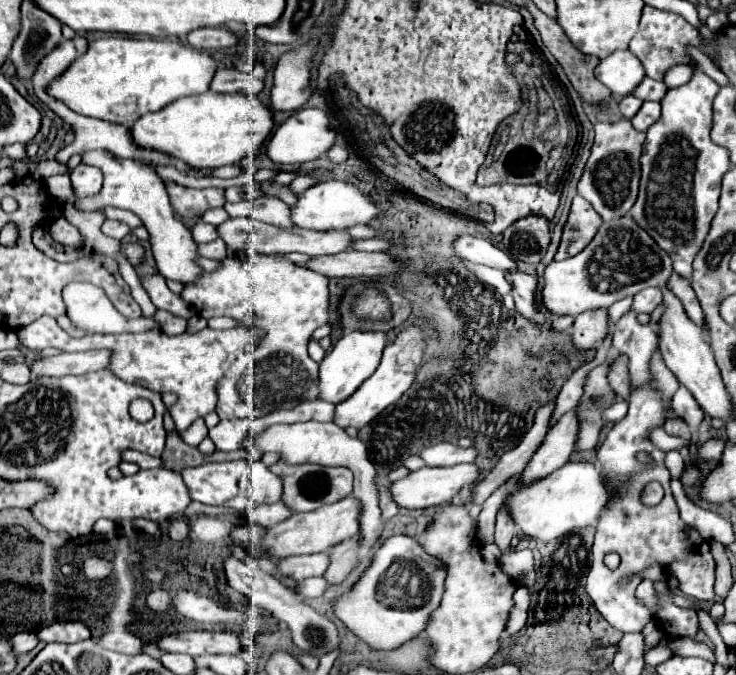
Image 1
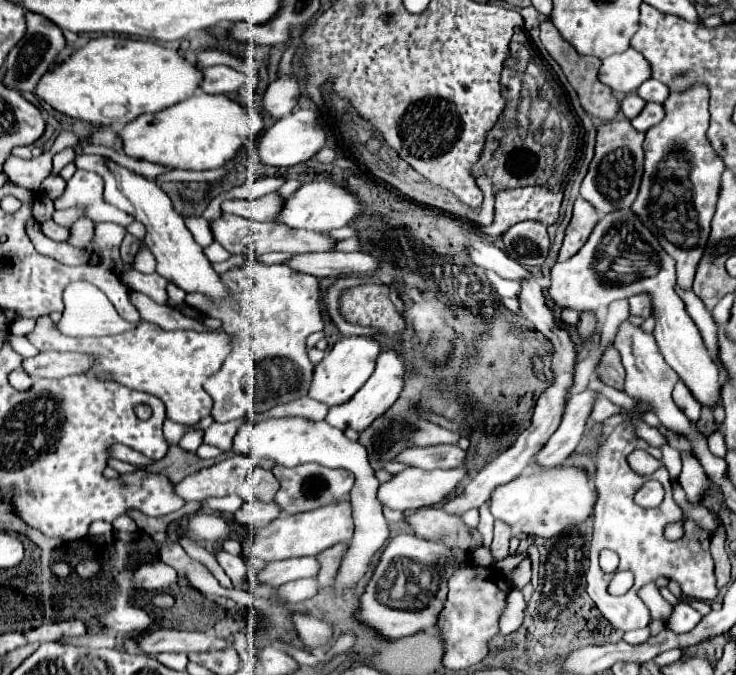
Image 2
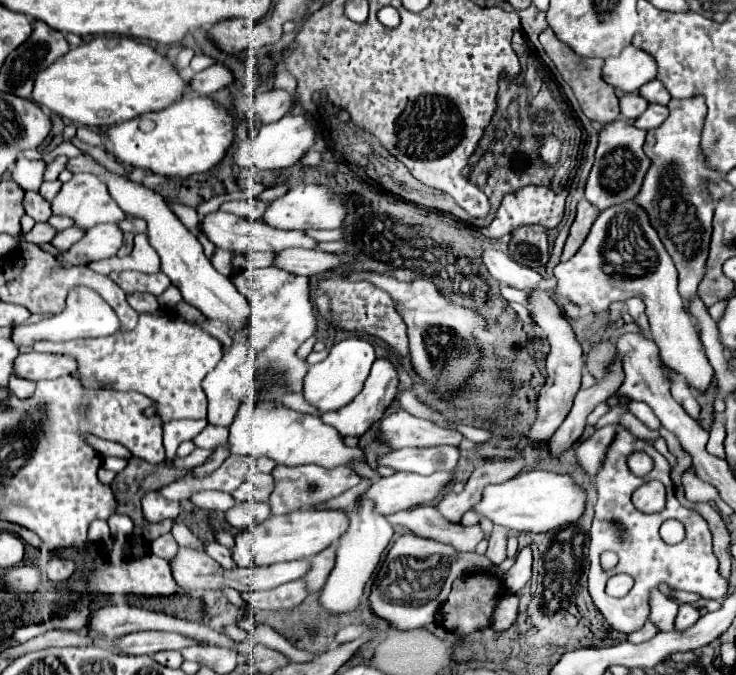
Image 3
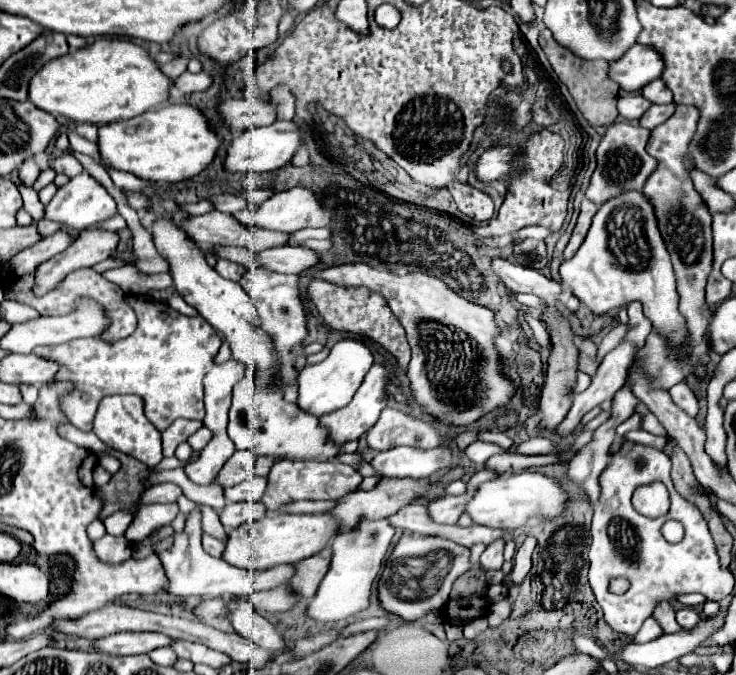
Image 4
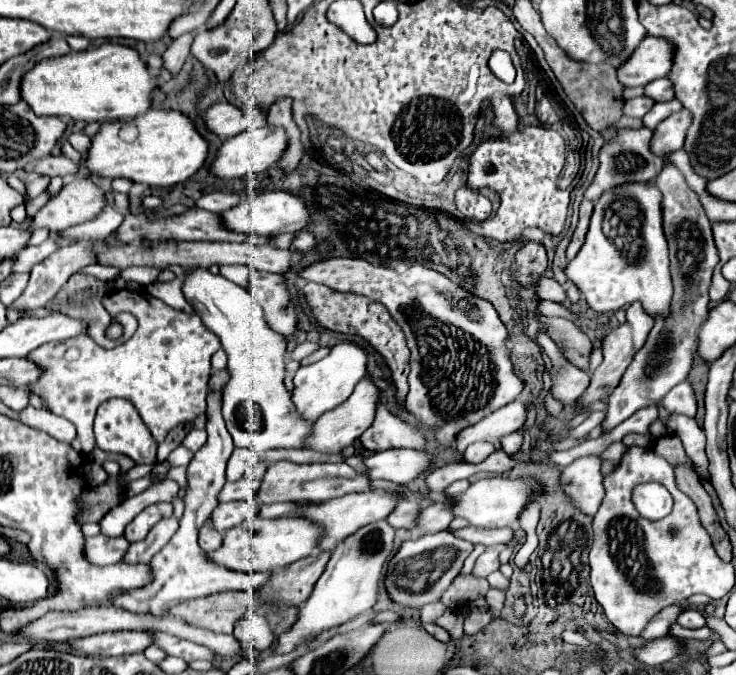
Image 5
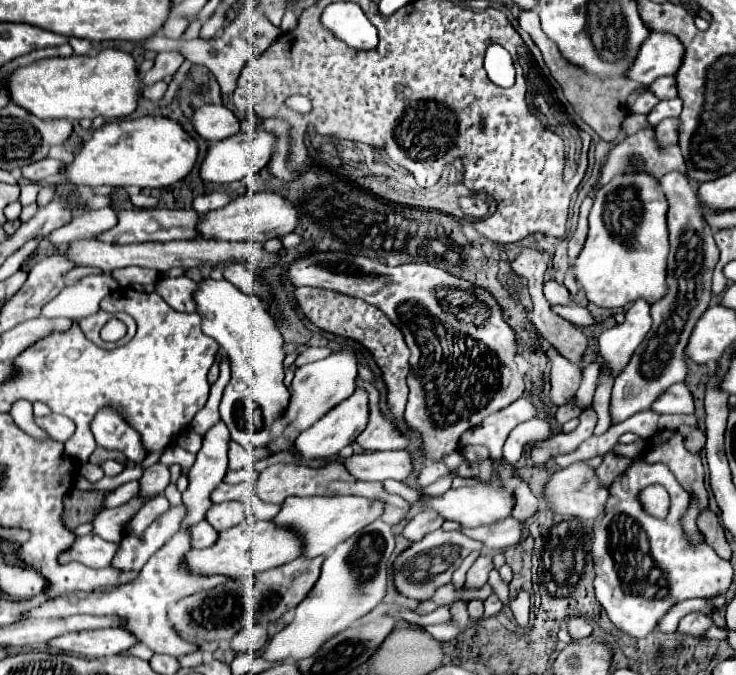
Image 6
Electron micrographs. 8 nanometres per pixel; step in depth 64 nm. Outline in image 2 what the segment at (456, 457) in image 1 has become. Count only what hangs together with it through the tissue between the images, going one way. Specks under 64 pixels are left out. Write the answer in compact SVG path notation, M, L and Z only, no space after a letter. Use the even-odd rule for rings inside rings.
M436 444L426 448L408 448L396 460L412 464L422 470L434 470L434 468L456 468L464 464L466 454L468 452L458 448L456 444Z

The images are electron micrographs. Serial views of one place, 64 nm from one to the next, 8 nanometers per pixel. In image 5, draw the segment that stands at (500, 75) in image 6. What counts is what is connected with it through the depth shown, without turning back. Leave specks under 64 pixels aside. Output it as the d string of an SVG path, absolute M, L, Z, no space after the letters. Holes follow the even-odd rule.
M500 50L494 52L494 54L490 56L490 68L492 68L492 72L494 72L502 82L512 82L514 76L516 76L514 64L512 64L508 52L500 52Z

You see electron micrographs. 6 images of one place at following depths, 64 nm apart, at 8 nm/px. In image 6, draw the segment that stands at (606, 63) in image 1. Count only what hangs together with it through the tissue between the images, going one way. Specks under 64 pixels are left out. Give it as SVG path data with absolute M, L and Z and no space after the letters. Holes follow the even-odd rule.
M652 32L634 60L634 64L626 70L624 78L634 80L642 86L650 86L660 76L672 76L680 66L684 56L684 46L672 34Z

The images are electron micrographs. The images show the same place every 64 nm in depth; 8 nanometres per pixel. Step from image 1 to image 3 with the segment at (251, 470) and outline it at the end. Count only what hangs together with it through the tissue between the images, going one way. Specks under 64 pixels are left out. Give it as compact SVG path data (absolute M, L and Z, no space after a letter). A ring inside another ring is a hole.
M254 474L250 480L244 480L244 484L232 494L238 502L254 500L254 502L268 502L270 494L274 490L274 478L272 474Z

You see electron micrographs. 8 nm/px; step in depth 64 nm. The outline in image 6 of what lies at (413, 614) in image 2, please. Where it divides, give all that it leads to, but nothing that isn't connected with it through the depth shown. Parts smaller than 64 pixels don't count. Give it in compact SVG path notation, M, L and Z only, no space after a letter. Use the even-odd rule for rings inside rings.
M436 530L428 536L424 536L418 542L412 542L396 560L394 560L394 588L398 594L412 598L416 602L424 602L430 600L434 596L434 590L438 590L440 586L448 584L452 580L454 570L462 564L462 560L474 552L480 550L482 544L464 536L460 530L454 532L444 532L444 530Z

